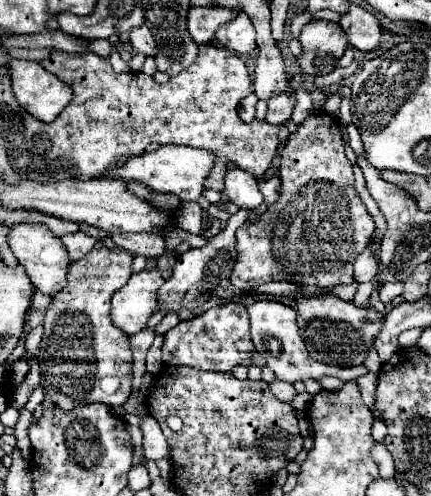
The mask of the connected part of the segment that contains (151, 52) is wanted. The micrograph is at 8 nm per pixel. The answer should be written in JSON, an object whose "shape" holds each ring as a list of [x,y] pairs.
{"shape":[[[141,24],[129,32],[129,42],[135,52],[143,52],[145,56],[155,56],[155,40],[145,24]]]}

